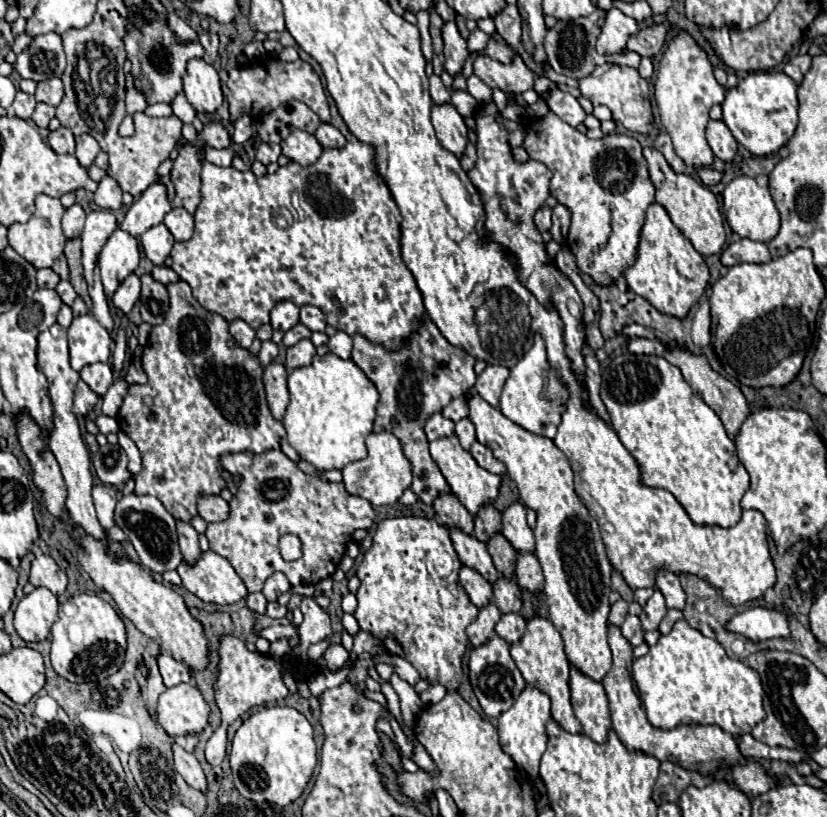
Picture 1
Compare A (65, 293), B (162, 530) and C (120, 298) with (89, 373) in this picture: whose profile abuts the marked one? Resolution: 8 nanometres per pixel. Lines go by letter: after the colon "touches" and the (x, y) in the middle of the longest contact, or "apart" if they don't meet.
A: apart
B: apart
C: apart

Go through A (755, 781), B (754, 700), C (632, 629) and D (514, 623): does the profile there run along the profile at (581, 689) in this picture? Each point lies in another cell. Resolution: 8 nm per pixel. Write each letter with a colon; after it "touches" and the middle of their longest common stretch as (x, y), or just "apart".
A: touches (608, 704)
B: apart
C: apart
D: apart

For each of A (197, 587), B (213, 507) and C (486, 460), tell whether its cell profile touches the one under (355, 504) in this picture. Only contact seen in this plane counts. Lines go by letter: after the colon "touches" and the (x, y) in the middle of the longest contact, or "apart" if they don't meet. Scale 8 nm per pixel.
A: touches (232, 567)
B: touches (224, 518)
C: apart

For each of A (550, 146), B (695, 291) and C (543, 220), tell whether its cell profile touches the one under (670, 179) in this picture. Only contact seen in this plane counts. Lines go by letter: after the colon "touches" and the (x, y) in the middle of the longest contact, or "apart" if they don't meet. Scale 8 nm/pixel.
A: touches (648, 173)
B: touches (679, 230)
C: apart

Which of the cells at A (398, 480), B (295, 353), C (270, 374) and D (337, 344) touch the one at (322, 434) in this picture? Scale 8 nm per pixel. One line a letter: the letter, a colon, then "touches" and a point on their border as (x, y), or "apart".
A: touches (362, 458)
B: touches (305, 365)
C: touches (288, 395)
D: touches (337, 355)

